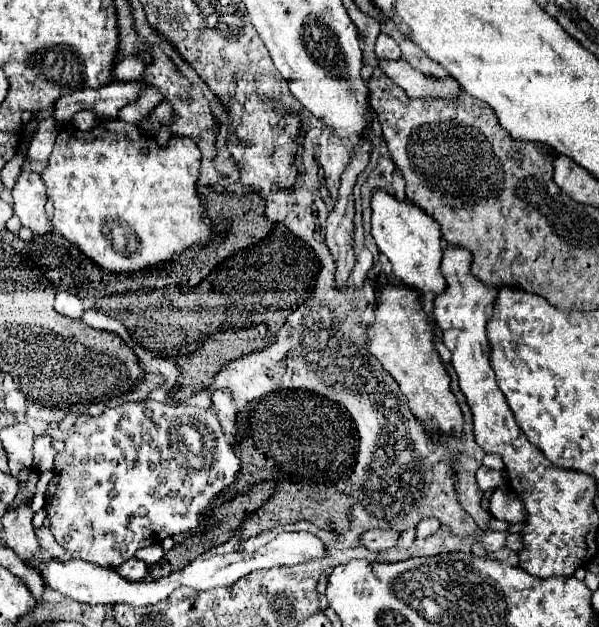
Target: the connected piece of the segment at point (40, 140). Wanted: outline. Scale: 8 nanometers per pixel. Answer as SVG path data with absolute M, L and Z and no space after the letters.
M52 118L40 120L38 124L38 132L34 136L34 140L30 142L28 149L28 159L47 160L54 146L54 138L56 138L56 122Z

